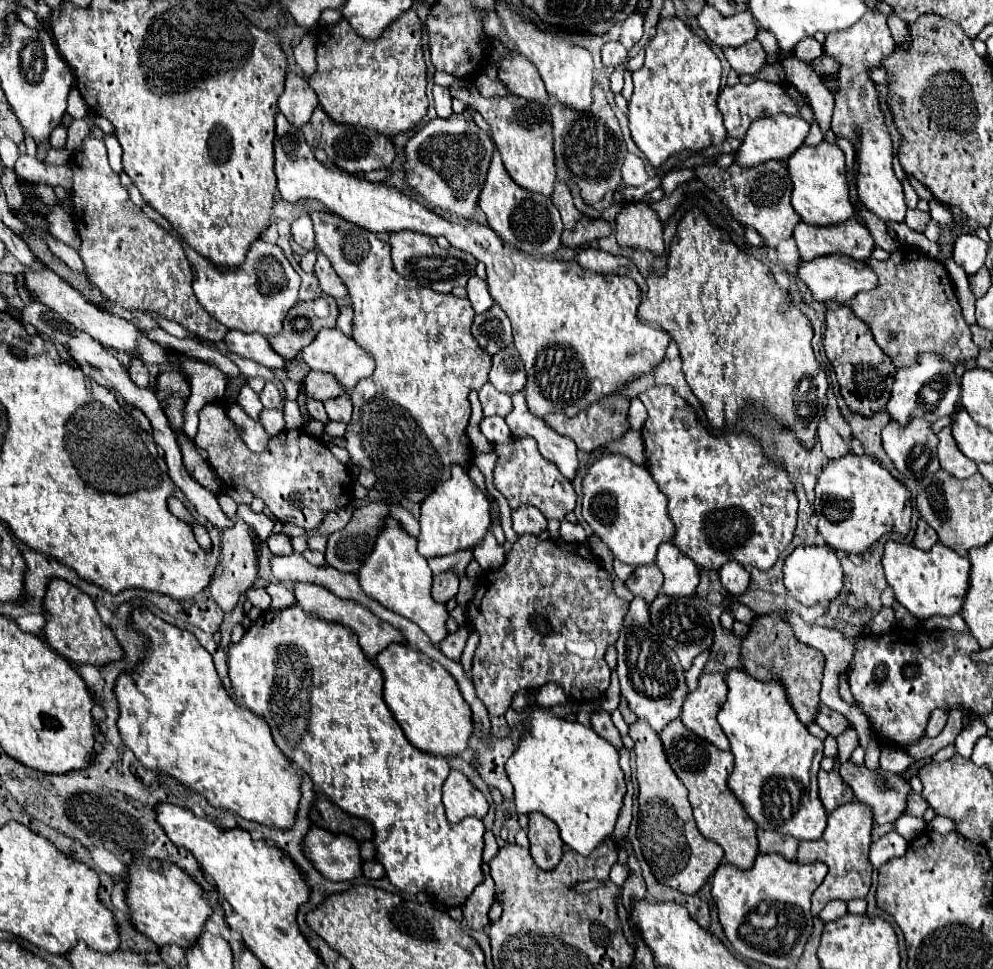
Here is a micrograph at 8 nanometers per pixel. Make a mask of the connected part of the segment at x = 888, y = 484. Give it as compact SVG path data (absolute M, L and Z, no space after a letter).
M846 453L822 467L816 483L818 531L832 549L862 553L891 531L906 536L911 529L911 494L870 455Z

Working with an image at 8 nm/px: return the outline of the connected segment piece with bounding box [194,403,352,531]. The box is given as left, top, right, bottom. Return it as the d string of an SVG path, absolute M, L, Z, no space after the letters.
M208 403L200 411L200 425L194 443L208 453L210 467L226 487L246 487L262 497L278 521L290 521L304 531L310 531L320 527L328 511L342 509L344 503L350 503L348 495L352 495L352 479L346 467L320 439L300 429L286 429L272 437L262 453L252 453L238 437L236 429L232 429L226 405Z

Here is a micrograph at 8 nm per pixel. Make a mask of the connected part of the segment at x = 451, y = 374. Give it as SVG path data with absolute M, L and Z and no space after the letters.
M314 211L310 213L312 221L314 221L314 231L316 231L316 245L318 245L318 251L322 251L334 271L338 273L338 277L344 281L344 285L348 287L348 295L350 295L350 301L352 301L352 309L354 309L354 321L352 321L352 337L356 339L356 343L364 345L364 349L368 349L376 361L376 369L370 377L366 377L364 381L358 381L356 387L350 391L350 399L354 403L354 413L352 413L352 421L348 423L348 429L346 429L346 449L350 453L350 459L362 467L362 469L368 469L372 471L376 477L378 477L378 487L384 489L386 493L390 493L394 499L410 499L410 501L416 501L416 503L422 503L424 497L444 479L450 477L450 467L454 463L458 465L470 465L470 455L472 455L472 445L470 445L470 439L466 437L466 425L468 425L468 419L470 419L470 401L468 401L468 395L470 391L480 391L484 383L488 383L488 371L490 371L490 357L488 353L484 353L484 349L476 349L476 339L472 337L470 333L470 327L472 327L472 321L474 321L474 309L470 305L468 299L458 299L454 295L442 295L442 293L436 293L432 289L426 289L426 287L420 287L416 285L416 281L408 281L404 277L400 277L394 269L392 269L392 259L390 259L390 249L388 249L388 243L384 239L378 239L376 233L372 231L366 231L354 223L348 223L344 221L342 217L334 215L334 213L326 213L326 211Z

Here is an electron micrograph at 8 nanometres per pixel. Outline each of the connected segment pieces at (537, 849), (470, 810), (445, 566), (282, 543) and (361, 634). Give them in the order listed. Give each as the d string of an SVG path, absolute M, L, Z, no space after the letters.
M530 813L528 839L530 839L530 855L540 869L550 871L560 863L564 843L560 841L560 833L554 821L548 821L548 817L544 817L542 813Z
M450 771L450 775L444 781L442 795L446 817L452 823L458 823L470 815L482 819L488 813L486 797L460 771Z
M462 549L460 553L450 553L450 555L444 555L444 557L434 557L434 559L428 559L428 565L430 569L436 573L442 573L442 571L452 571L456 575L464 575L464 569L466 565L474 559L472 555L472 549Z
M284 533L274 535L274 539L268 539L268 545L274 549L274 555L288 555L294 551L290 545L290 537Z
M296 583L294 585L294 595L296 595L296 601L308 611L308 613L314 613L314 615L320 615L322 619L328 619L328 621L340 621L344 623L346 627L350 627L358 639L360 639L360 647L362 651L374 659L380 651L384 651L390 643L404 643L404 635L394 629L390 623L384 623L382 619L378 619L376 615L372 615L366 607L358 605L356 601L346 601L346 599L340 599L336 597L334 593L330 593L328 589L320 587L320 585L308 585L308 583Z

